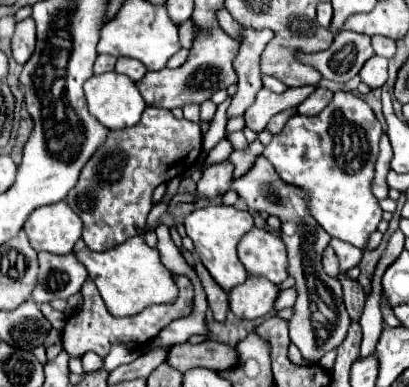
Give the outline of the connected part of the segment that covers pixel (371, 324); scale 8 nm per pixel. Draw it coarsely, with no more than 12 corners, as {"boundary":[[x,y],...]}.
{"boundary":[[374,277],[360,325],[364,331],[358,359],[374,353],[384,329],[380,313],[382,279]]}

